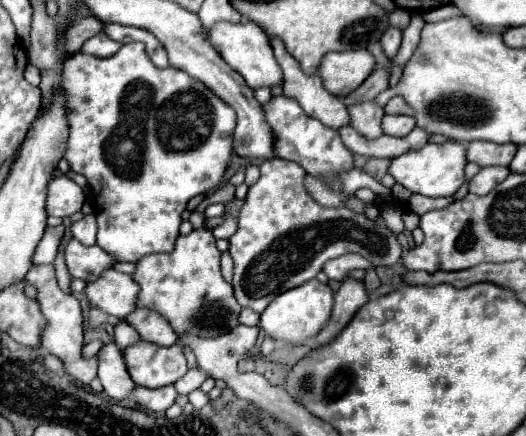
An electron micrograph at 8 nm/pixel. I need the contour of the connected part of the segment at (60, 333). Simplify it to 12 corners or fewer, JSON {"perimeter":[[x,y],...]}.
{"perimeter":[[52,264],[32,266],[46,318],[40,346],[84,384],[96,358],[82,358],[80,302],[58,288]]}

